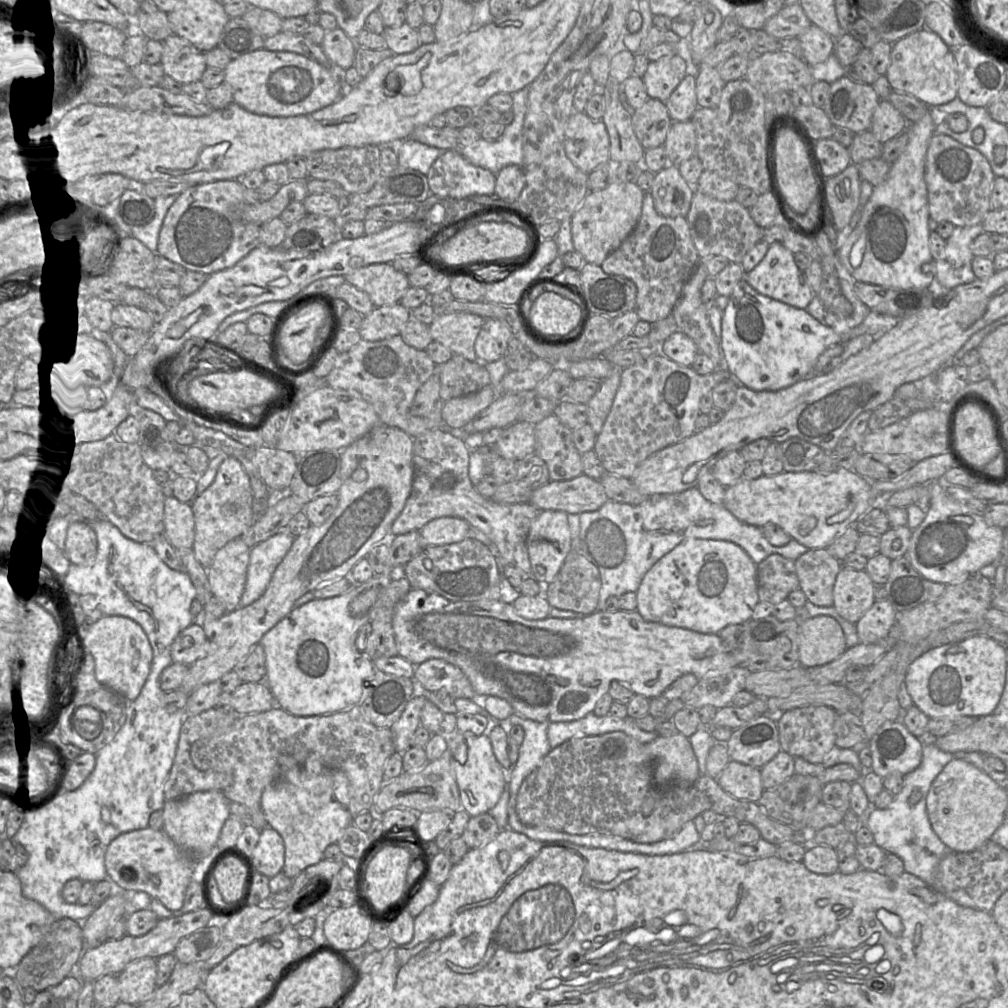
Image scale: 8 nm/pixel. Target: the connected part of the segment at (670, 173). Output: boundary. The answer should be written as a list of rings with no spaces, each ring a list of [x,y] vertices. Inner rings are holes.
[[[668,164],[654,176],[650,189],[656,211],[664,217],[686,217],[695,188],[681,176],[678,167]]]

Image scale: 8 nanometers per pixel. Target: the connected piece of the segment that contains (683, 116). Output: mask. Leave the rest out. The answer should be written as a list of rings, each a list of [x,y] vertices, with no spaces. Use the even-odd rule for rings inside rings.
[[[690,71],[665,102],[673,122],[690,121],[698,108],[696,97],[696,76]]]

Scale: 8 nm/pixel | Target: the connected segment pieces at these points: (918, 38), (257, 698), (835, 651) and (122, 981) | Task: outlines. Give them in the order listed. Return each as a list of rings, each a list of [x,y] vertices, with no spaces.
[[[925,27],[892,44],[886,77],[894,92],[912,95],[929,108],[937,108],[957,97],[958,71],[953,50]]]
[[[265,681],[242,682],[232,693],[232,710],[237,715],[264,712],[275,705],[275,698]]]
[[[826,615],[807,619],[798,627],[798,665],[823,666],[836,660],[846,649],[840,624]]]
[[[142,958],[130,962],[116,977],[120,1001],[141,1005],[156,989],[157,959]]]

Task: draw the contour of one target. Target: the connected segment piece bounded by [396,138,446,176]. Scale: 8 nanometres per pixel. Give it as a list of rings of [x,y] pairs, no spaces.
[[[410,138],[399,142],[396,150],[400,167],[419,171],[426,176],[434,161],[446,151]]]

